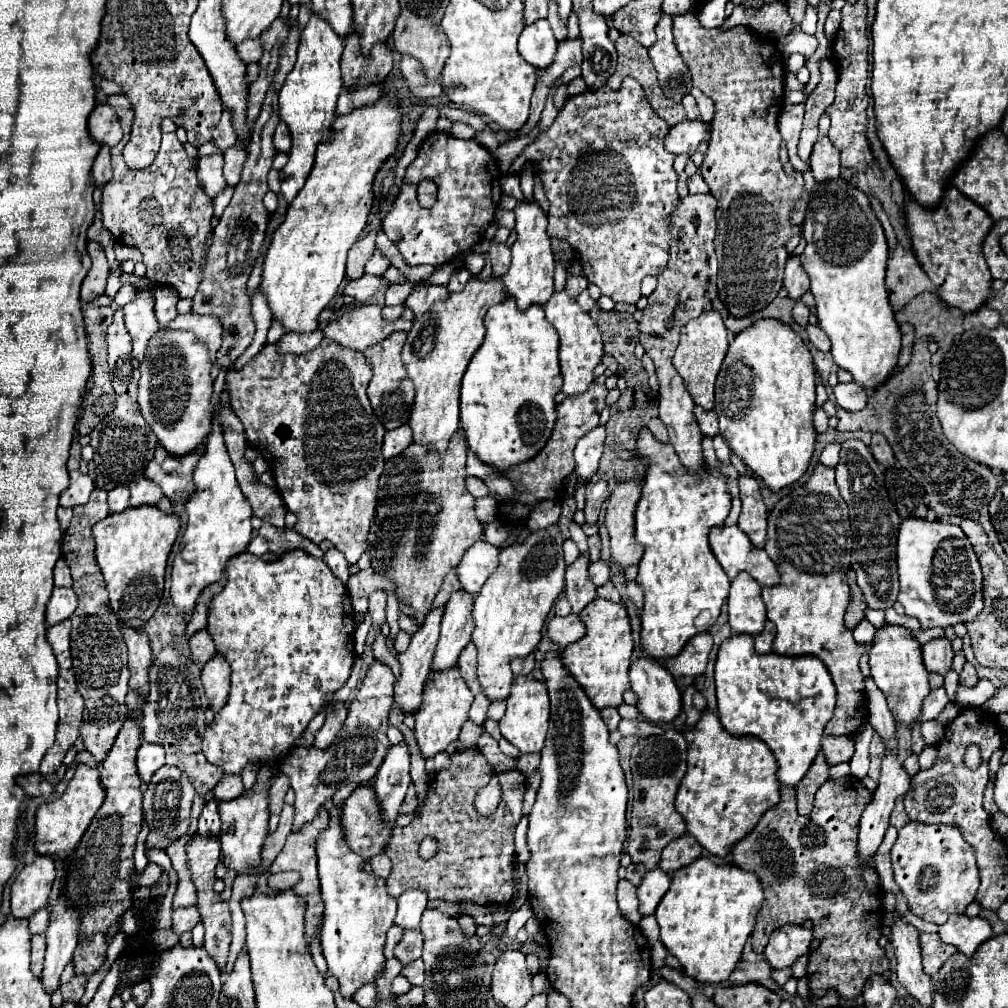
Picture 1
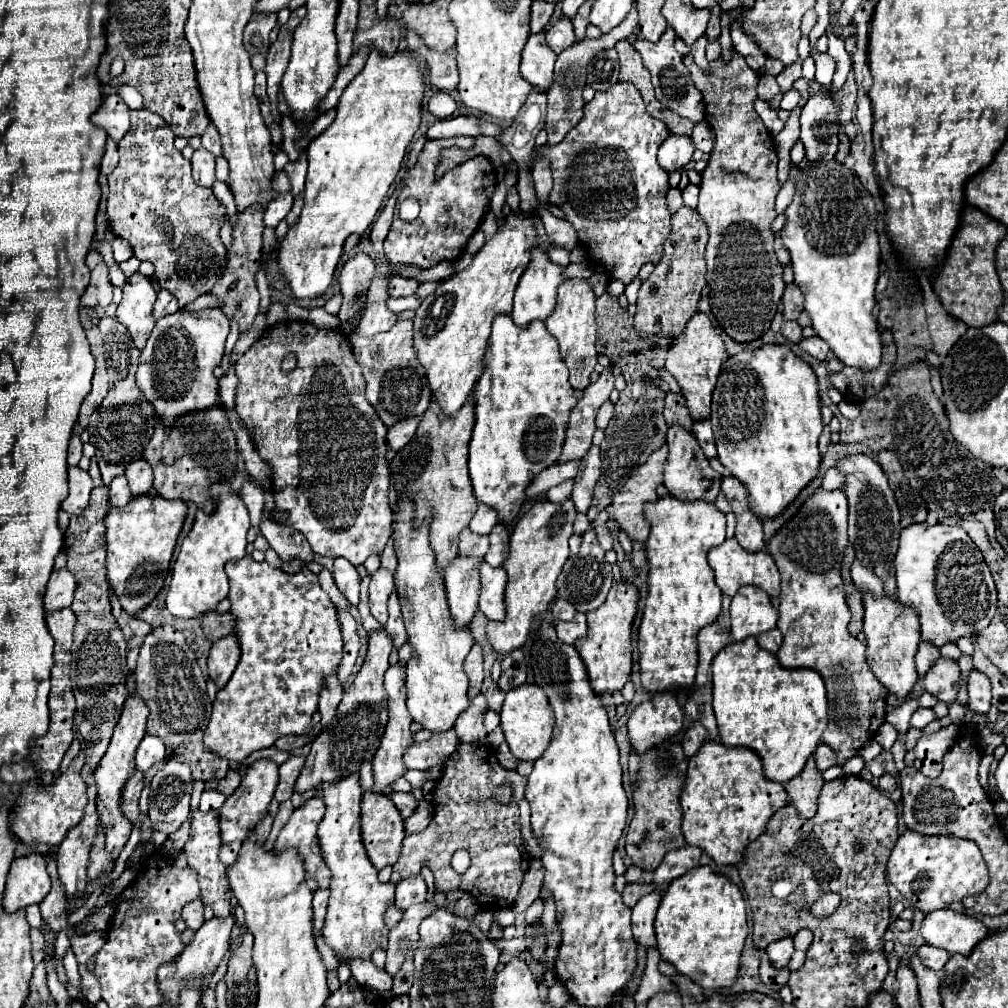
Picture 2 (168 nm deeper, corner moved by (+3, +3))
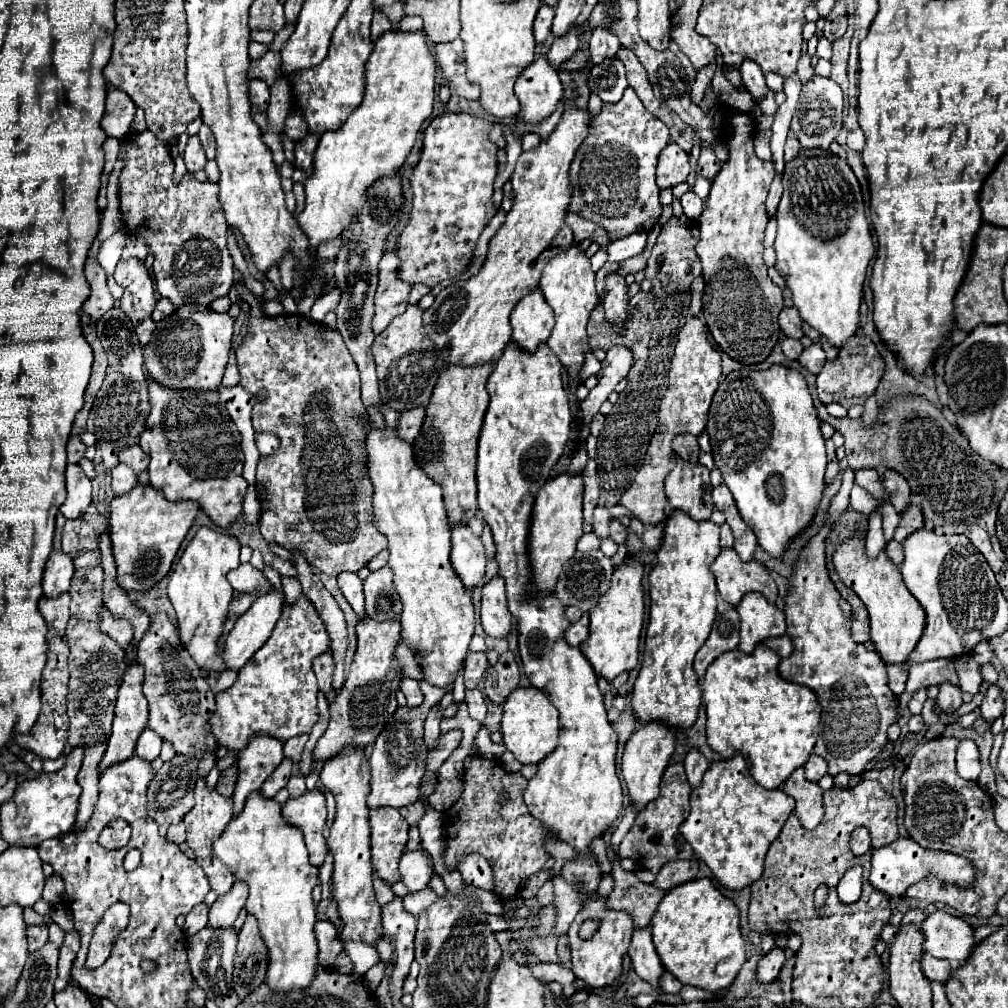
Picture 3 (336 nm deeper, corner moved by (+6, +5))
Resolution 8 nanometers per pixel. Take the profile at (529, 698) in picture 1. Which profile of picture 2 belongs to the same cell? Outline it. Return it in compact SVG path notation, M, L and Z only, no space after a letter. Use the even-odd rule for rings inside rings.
M519 685L505 695L505 703L501 707L501 729L505 733L505 741L511 747L511 753L521 761L535 761L543 755L549 745L551 729L553 729L553 713L547 703L547 697L539 685Z

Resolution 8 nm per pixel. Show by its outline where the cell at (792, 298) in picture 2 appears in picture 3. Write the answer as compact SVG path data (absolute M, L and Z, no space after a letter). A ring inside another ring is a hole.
M790 307L790 309L784 309L780 313L780 329L786 337L792 337L792 339L802 339L804 333L802 333L802 317L798 315L798 309L796 307Z

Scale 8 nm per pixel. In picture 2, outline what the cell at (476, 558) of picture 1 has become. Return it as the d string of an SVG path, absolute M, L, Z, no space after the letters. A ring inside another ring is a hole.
M481 561L479 573L481 573L479 609L481 609L489 619L503 619L503 617L505 617L503 591L505 591L507 571L505 571L503 567L491 567L487 561Z

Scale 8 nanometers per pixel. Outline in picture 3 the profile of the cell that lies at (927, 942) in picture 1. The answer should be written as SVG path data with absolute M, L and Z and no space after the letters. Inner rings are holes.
M924 953L922 957L922 971L924 975L930 979L930 981L940 981L940 983L946 983L948 977L950 977L950 963L948 961L938 961L936 957L930 957L928 953Z

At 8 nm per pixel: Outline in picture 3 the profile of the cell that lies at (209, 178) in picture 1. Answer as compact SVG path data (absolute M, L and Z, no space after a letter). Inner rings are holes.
M192 135L192 137L188 139L186 151L184 151L184 163L186 163L186 167L188 167L190 173L204 169L204 165L206 165L206 155L204 155L204 147L202 147L198 135Z

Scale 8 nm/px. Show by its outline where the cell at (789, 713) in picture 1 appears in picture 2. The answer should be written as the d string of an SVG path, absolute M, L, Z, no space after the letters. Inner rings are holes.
M755 637L725 645L711 663L713 677L713 709L717 717L721 743L727 747L753 749L763 759L765 777L771 781L787 783L797 777L809 755L817 749L819 739L827 727L827 691L821 675L811 669L785 669L777 663L777 657L761 649Z

